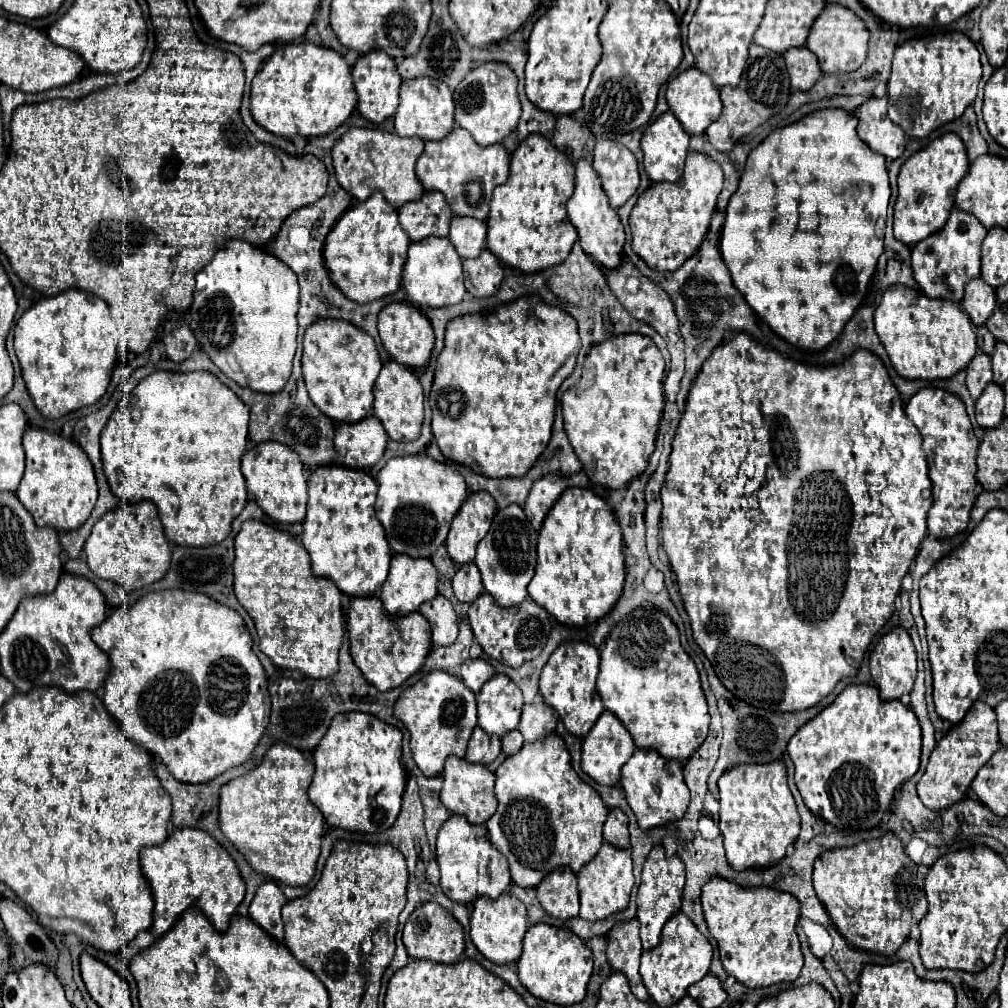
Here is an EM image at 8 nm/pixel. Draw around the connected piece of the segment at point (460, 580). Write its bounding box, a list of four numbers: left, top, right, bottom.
[452,564,484,602]

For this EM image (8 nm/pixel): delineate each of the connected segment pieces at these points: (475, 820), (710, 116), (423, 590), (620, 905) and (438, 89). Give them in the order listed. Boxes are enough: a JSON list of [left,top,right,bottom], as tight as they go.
[[440,756,496,824],[666,68,722,136],[380,554,438,616],[578,842,634,920],[394,78,454,140]]

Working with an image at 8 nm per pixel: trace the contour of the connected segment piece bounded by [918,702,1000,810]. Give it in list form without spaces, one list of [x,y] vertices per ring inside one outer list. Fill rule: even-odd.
[[[976,702],[968,710],[966,718],[960,724],[952,726],[950,732],[936,744],[934,752],[930,754],[926,772],[918,782],[918,796],[922,804],[930,810],[944,810],[946,806],[960,802],[966,796],[978,770],[992,758],[992,754],[998,748],[1000,748],[1000,740],[998,740],[996,712],[988,704]]]

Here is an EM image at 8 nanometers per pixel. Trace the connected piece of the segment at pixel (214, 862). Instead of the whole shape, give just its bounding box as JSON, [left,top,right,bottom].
[140,828,246,936]

